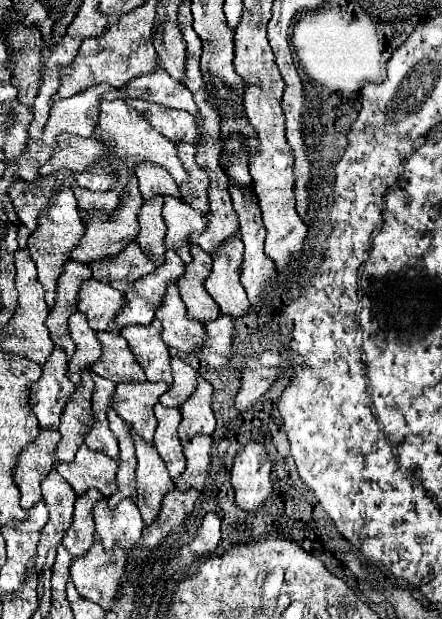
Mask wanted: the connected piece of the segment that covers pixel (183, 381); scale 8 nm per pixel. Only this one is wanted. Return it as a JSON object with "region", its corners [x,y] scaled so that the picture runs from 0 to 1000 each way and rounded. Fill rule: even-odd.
{"region":[[[389,575],[389,607],[394,620],[385,624],[380,633],[362,640],[362,653],[380,659],[407,659],[443,633],[448,601],[434,591],[425,591],[412,578]]]}

